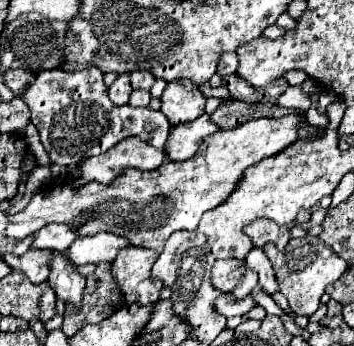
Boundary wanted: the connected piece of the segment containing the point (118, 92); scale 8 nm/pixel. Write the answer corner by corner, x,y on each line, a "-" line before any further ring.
120,74
118,80
108,88
108,96
110,96
110,100
112,100
116,106
128,104
130,92
132,92
132,86
130,86
130,82
128,82
128,74

